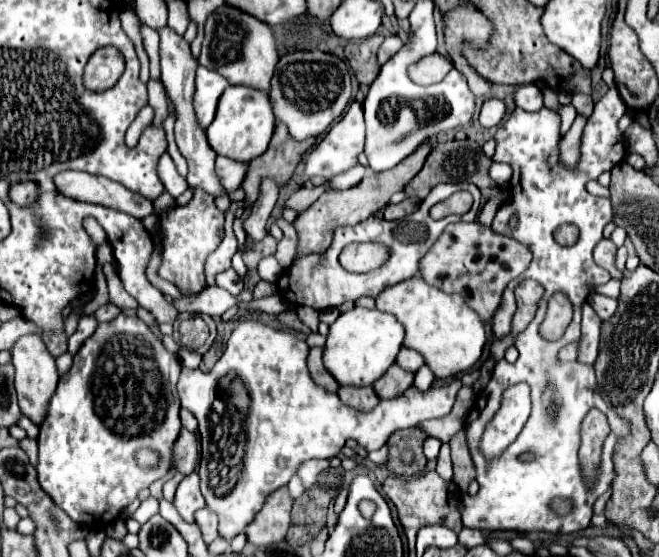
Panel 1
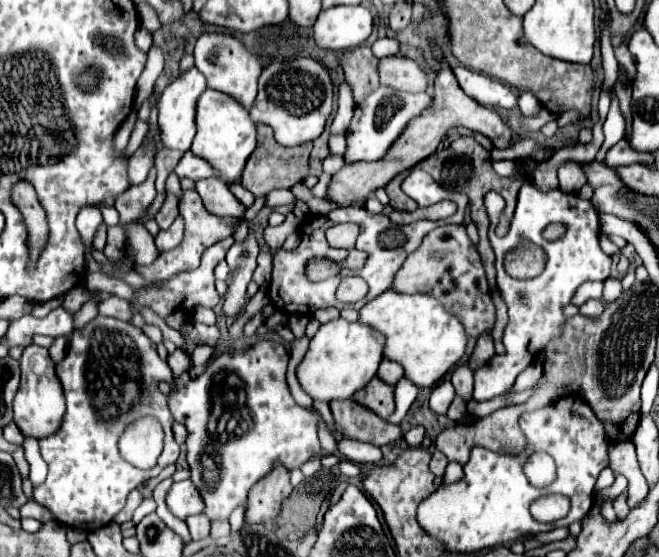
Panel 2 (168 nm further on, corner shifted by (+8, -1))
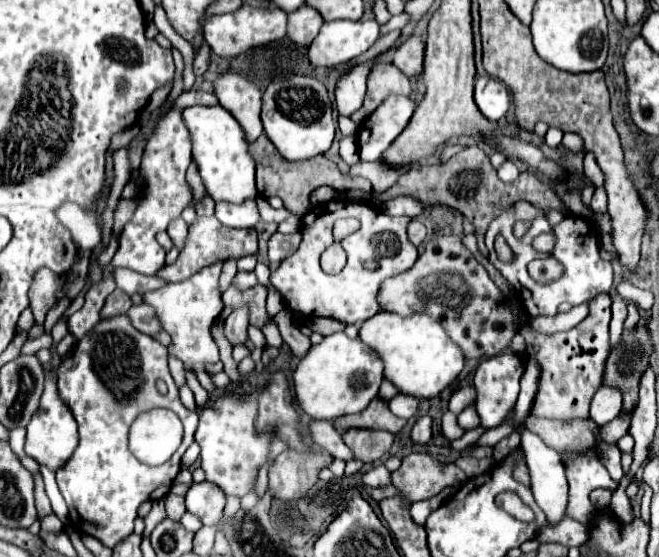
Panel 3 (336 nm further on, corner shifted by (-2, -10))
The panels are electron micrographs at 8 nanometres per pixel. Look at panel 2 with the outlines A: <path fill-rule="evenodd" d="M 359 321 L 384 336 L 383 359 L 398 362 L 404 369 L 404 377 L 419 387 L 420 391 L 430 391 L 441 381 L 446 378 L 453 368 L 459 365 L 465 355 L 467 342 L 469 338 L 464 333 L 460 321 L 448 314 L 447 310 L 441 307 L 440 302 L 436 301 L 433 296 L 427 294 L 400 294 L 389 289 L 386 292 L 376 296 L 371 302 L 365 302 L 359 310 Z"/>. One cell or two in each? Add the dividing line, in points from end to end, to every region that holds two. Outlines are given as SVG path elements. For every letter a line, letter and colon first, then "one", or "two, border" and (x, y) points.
A: one

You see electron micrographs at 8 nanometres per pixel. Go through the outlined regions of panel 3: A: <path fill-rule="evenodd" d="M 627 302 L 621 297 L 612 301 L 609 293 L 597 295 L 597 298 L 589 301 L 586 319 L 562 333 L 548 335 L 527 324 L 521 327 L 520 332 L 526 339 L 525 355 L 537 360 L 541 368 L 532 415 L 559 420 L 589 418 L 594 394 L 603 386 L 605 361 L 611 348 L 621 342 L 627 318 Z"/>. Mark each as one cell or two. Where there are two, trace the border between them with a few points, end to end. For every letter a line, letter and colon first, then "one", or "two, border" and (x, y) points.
A: two, border (613, 301), (610, 304), (608, 340), (611, 347)

